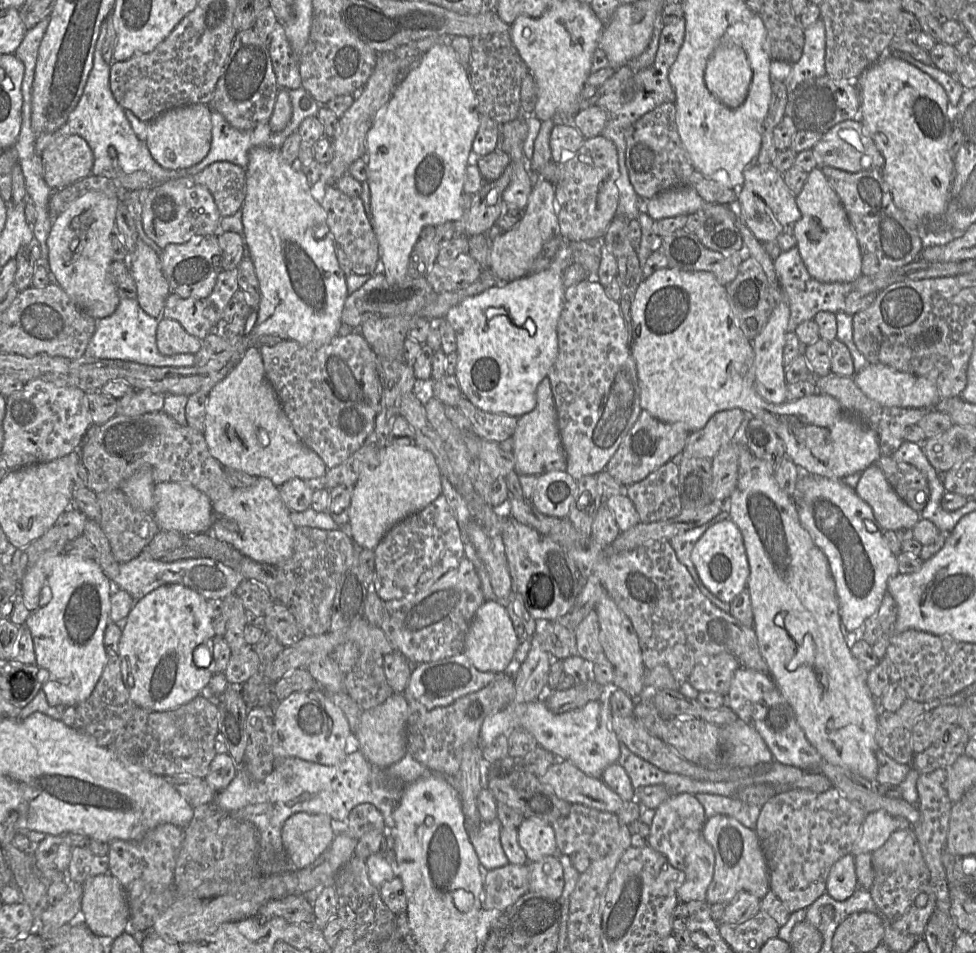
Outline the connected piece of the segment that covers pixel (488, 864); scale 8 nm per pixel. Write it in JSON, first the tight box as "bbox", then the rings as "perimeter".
{"bbox":[468,818,509,871],"perimeter":[[[496,818],[491,822],[482,821],[478,830],[471,830],[468,834],[484,871],[509,864],[500,841],[501,828],[502,825]]]}

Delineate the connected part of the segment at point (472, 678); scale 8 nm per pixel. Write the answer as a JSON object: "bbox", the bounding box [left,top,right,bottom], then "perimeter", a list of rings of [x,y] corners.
{"bbox":[403,652,497,709],"perimeter":[[[462,652],[457,656],[436,662],[413,666],[410,679],[403,692],[407,702],[417,701],[427,709],[446,707],[459,698],[477,692],[491,683],[497,674],[477,670]]]}

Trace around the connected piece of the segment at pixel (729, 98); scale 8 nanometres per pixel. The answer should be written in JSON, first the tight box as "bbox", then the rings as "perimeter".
{"bbox":[704,42,752,109],"perimeter":[[[723,42],[709,58],[704,80],[720,102],[735,109],[746,100],[752,76],[745,51],[733,42]]]}

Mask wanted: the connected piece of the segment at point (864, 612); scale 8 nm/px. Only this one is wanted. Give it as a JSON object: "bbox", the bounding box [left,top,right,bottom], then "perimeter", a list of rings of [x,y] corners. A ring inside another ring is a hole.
{"bbox":[796,467,899,642],"perimeter":[[[798,467],[798,471],[801,475],[810,475],[810,479],[808,479],[808,485],[802,494],[802,496],[798,499],[796,508],[798,510],[799,520],[801,525],[810,533],[810,536],[814,542],[814,544],[824,553],[828,560],[829,569],[831,572],[831,575],[835,582],[836,587],[836,594],[839,601],[839,613],[841,618],[841,623],[843,626],[843,629],[845,630],[845,633],[847,635],[847,638],[851,642],[853,640],[853,637],[857,637],[857,633],[859,633],[863,627],[864,621],[870,617],[872,614],[874,614],[877,609],[879,608],[883,596],[887,591],[887,584],[888,580],[897,575],[899,573],[898,571],[898,563],[897,563],[897,556],[891,551],[889,548],[888,542],[885,539],[884,536],[884,530],[881,528],[879,523],[877,522],[873,510],[869,504],[867,504],[864,500],[862,500],[856,493],[855,489],[849,487],[846,485],[842,480],[837,479],[828,479],[826,477],[818,476],[818,475],[811,475],[809,472],[804,470],[802,467]],[[869,519],[871,520],[875,525],[877,525],[878,529],[875,532],[869,532],[864,524],[864,520]]]}

